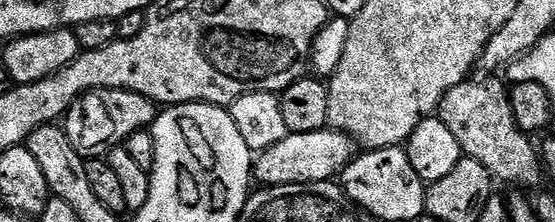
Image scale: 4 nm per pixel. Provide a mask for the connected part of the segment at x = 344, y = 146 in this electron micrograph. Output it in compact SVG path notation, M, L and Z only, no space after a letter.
M330 127L308 133L288 133L285 139L281 139L281 143L273 143L273 147L263 150L254 158L253 177L263 187L330 181L342 174L343 168L351 162L356 153L356 142L346 133Z

